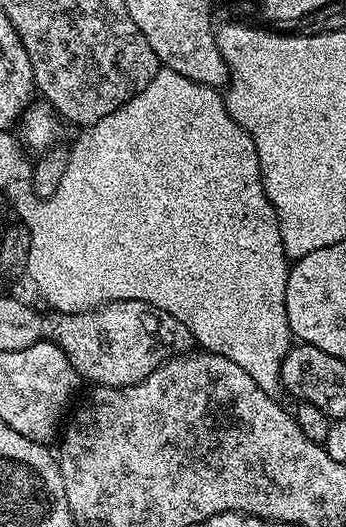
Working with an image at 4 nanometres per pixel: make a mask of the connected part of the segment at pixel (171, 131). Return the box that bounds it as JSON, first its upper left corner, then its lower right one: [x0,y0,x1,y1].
[26,67,292,395]

